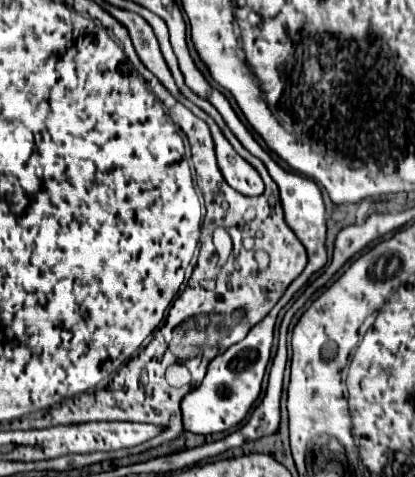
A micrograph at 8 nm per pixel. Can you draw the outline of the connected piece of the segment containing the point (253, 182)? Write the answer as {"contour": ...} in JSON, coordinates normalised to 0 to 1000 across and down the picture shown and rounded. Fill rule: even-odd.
{"contour":[[[458,222],[467,239],[477,239],[487,252],[496,252],[496,260],[506,260],[511,285],[516,285],[516,302],[520,302],[520,331],[525,331],[525,348],[545,373],[545,382],[573,398],[588,411],[627,411],[636,403],[636,382],[622,365],[617,352],[607,352],[588,331],[573,327],[573,319],[559,310],[559,302],[540,289],[540,281],[530,277],[530,268],[520,264],[520,256],[487,235],[477,222]]]}

